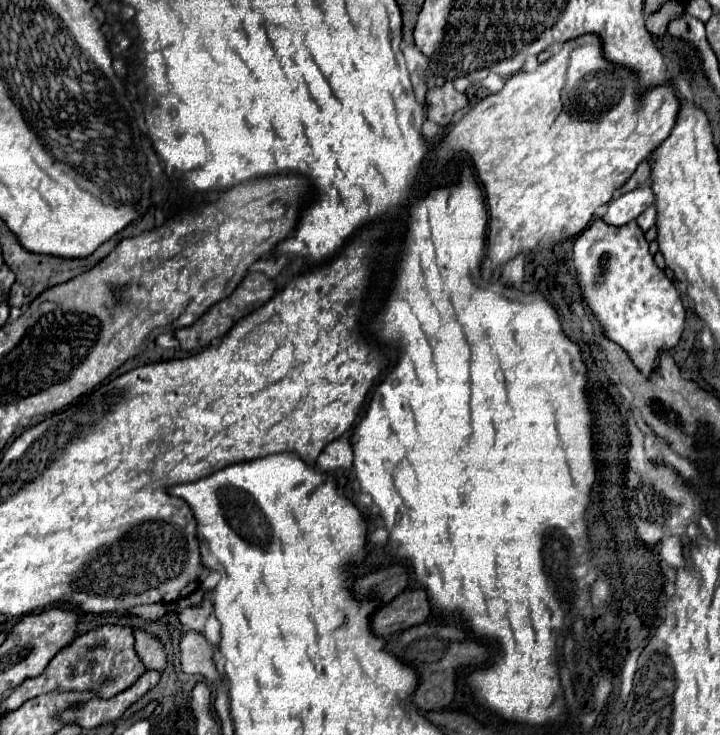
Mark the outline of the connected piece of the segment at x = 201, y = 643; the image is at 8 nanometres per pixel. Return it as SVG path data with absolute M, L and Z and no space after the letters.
M186 632L180 640L180 660L182 660L182 670L188 674L202 674L206 680L214 684L222 684L226 678L216 670L214 664L214 652L216 646L210 644L204 634L198 632Z

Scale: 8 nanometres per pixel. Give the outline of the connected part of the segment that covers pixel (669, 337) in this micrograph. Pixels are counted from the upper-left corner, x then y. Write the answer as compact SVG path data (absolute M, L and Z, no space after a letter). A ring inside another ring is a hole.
M594 220L578 234L572 262L584 300L600 320L604 334L628 352L640 372L650 374L658 366L658 352L678 344L684 330L684 306L674 282L654 264L636 220L624 226Z

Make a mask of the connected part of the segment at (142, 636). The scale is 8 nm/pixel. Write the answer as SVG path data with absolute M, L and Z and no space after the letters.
M134 628L134 638L136 638L136 652L142 660L142 664L148 668L148 670L158 670L158 672L164 672L166 668L166 652L164 652L164 644L158 636L146 632L146 630L140 630L140 628Z

